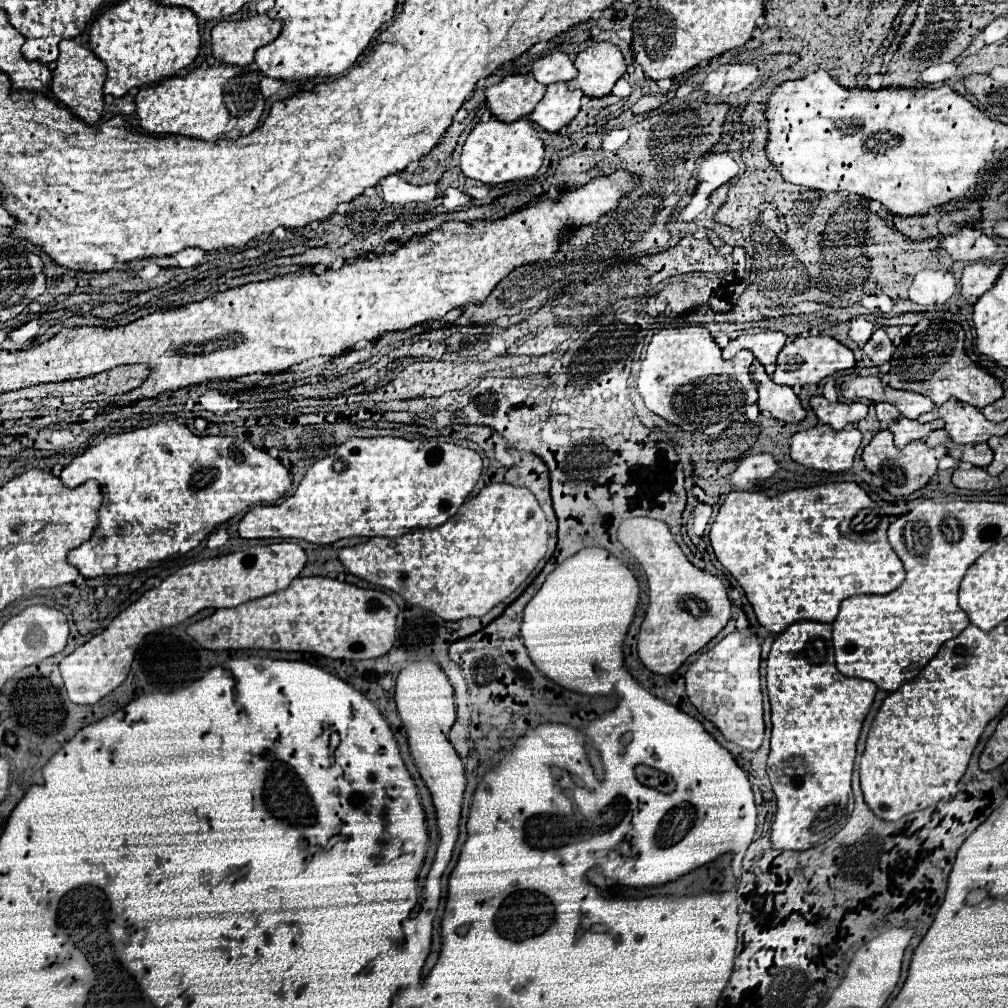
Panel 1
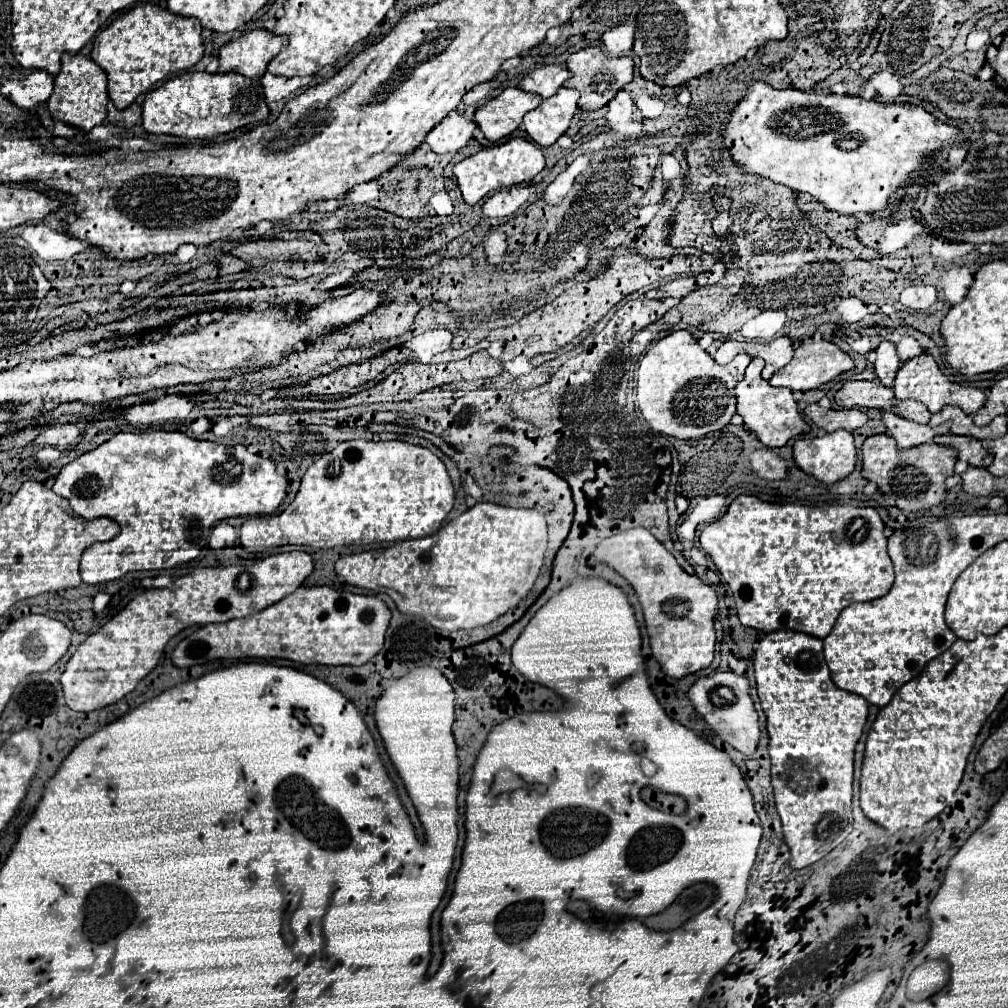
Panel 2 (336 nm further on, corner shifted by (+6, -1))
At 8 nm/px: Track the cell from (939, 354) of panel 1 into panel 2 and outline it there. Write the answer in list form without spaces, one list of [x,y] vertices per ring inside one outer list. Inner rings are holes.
[[[924,353],[920,357],[914,357],[910,361],[904,363],[904,367],[898,371],[896,381],[894,381],[894,393],[898,399],[916,399],[922,401],[930,413],[938,413],[944,405],[956,405],[960,407],[966,415],[974,415],[986,401],[986,395],[976,389],[976,387],[964,387],[958,383],[950,383],[938,369],[936,361],[932,359],[932,355]]]

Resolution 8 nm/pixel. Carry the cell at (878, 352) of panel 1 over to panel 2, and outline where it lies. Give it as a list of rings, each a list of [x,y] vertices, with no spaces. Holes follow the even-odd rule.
[[[882,341],[876,349],[876,363],[874,363],[874,371],[876,371],[876,377],[880,379],[880,383],[886,387],[892,387],[900,365],[902,363],[896,353],[896,345],[890,341]]]

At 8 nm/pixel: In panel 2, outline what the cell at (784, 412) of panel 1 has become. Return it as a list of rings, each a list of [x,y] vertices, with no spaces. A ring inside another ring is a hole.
[[[754,357],[754,363],[746,369],[744,379],[738,383],[734,389],[736,393],[736,405],[738,405],[738,415],[744,419],[746,429],[756,433],[756,437],[766,445],[766,447],[784,447],[792,437],[798,437],[802,433],[808,433],[808,423],[800,417],[798,405],[792,397],[790,389],[776,389],[768,381],[760,377],[764,363],[762,359]]]

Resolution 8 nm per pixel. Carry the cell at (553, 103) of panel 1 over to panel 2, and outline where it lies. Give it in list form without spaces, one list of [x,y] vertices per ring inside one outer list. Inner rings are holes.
[[[560,87],[558,93],[544,99],[538,109],[526,113],[522,123],[528,137],[542,147],[554,145],[556,139],[570,127],[570,121],[578,109],[578,97],[578,91]]]

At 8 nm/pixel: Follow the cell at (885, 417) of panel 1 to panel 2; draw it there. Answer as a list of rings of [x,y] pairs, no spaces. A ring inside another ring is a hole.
[[[884,413],[884,423],[888,427],[888,435],[896,439],[900,449],[910,449],[910,447],[918,447],[922,443],[932,443],[932,439],[938,433],[950,433],[950,423],[942,423],[938,427],[918,425],[904,417],[898,417],[894,413]]]

